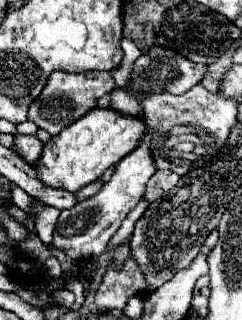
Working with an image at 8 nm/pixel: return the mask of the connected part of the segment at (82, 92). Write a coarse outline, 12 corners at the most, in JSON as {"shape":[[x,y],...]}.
{"shape":[[52,72],[28,120],[58,136],[116,84],[108,72]]}

